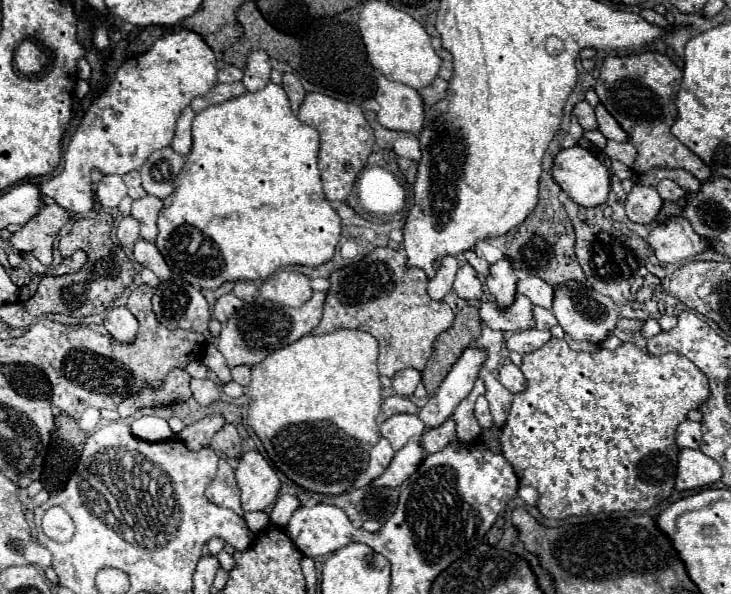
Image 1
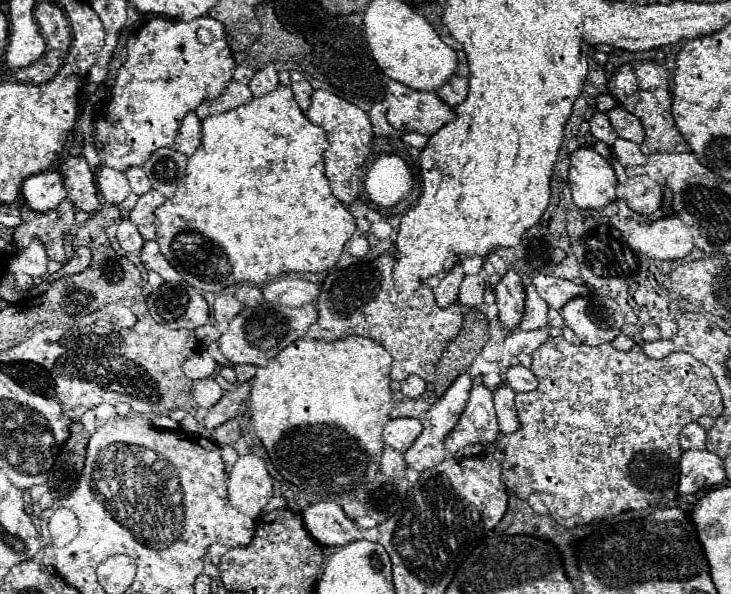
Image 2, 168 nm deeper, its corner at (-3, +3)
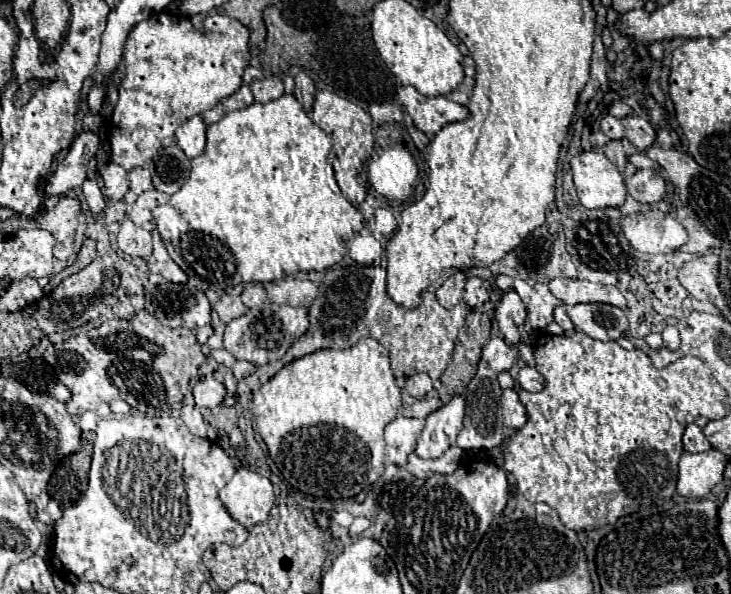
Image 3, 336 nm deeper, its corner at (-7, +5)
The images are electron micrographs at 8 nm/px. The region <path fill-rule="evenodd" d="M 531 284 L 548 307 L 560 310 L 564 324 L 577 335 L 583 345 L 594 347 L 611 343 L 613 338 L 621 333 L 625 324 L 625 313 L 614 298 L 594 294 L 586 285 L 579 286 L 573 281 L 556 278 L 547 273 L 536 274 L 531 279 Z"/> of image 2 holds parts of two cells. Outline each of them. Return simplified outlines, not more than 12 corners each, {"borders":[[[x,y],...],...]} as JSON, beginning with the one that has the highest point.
{"borders":[[[536,274],[531,284],[547,306],[560,310],[586,285]],[[593,291],[560,314],[580,343],[611,343],[625,324],[615,299]]]}

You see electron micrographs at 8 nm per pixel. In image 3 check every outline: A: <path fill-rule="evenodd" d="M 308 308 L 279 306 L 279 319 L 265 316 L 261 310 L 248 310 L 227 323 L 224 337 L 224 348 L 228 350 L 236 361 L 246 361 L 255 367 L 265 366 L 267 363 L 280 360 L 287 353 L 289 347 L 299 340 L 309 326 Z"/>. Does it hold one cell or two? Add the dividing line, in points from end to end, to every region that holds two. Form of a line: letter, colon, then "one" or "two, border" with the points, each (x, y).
A: one

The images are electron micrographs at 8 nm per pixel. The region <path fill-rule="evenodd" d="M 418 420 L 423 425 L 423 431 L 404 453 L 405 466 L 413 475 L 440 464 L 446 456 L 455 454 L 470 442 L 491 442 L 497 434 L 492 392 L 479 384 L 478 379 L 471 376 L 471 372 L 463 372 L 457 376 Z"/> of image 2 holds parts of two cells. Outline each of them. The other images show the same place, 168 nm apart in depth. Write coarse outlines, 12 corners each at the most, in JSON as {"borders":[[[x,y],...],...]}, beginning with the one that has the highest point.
{"borders":[[[457,376],[419,416],[423,431],[404,453],[416,475],[445,460],[445,435],[473,388]],[[474,379],[443,451],[455,454],[470,442],[497,434],[492,392]]]}

